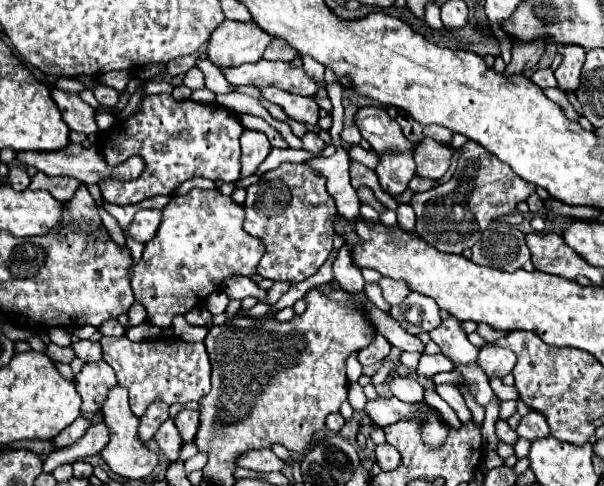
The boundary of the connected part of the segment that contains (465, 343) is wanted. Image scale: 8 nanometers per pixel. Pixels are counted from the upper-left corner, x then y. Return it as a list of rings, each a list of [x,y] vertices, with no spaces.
[[[447,315],[439,327],[429,331],[429,337],[441,347],[441,353],[445,353],[455,365],[467,365],[477,361],[479,349],[473,347],[461,327],[461,321],[453,315]]]

